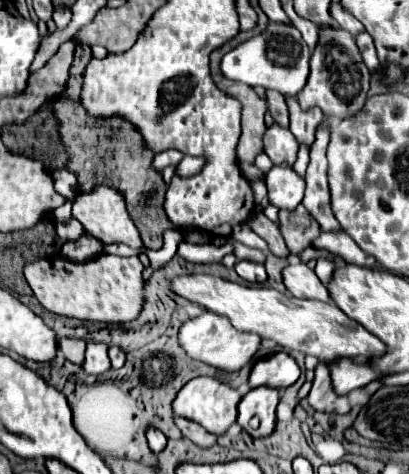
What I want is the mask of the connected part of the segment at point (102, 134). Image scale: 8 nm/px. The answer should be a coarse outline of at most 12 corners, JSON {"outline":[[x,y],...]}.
{"outline":[[76,46],[54,116],[82,192],[116,188],[144,248],[174,224],[152,152],[122,118],[80,106],[90,46]]}

